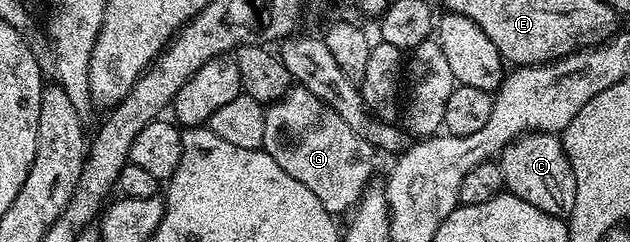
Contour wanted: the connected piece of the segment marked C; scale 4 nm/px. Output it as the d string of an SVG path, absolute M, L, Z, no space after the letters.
M527 131L504 148L500 162L509 194L528 201L528 205L536 205L536 209L549 215L570 216L576 205L576 177L557 134Z

